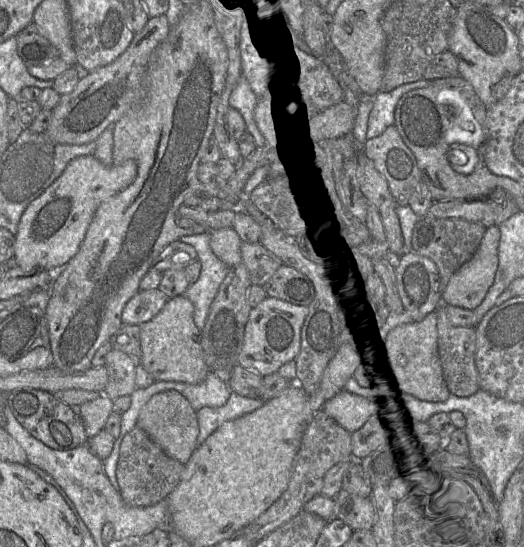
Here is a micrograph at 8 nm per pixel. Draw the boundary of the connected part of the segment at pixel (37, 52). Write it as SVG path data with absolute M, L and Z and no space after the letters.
M34 21L16 39L18 54L27 66L48 64L59 57L57 48L41 34Z

